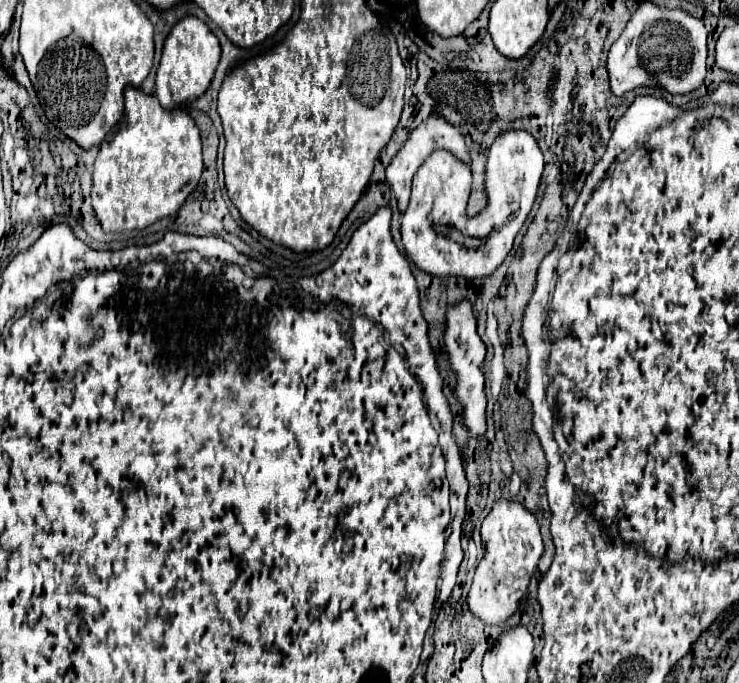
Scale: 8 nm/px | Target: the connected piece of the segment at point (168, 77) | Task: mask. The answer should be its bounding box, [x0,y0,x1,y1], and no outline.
[156,16,220,110]

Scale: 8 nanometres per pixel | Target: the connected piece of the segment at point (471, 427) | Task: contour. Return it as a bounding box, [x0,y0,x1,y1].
[444,302,486,438]

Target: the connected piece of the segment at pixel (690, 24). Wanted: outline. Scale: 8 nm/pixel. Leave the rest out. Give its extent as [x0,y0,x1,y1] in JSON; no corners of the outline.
[608,2,708,96]

